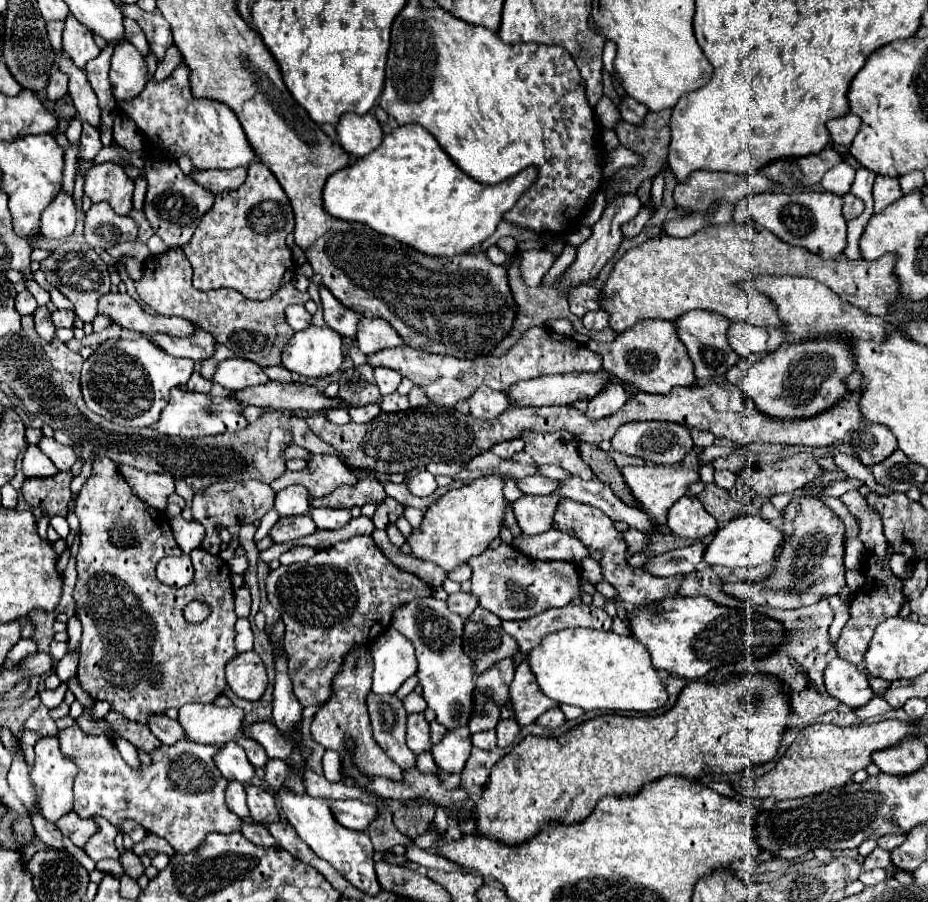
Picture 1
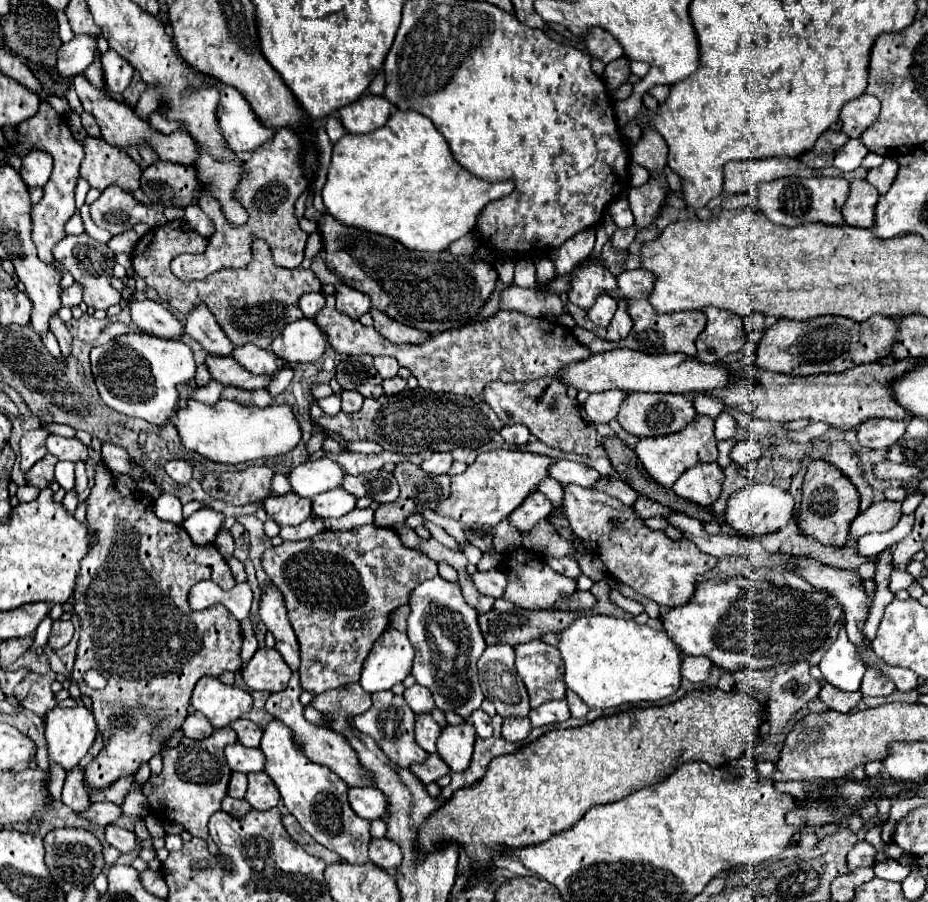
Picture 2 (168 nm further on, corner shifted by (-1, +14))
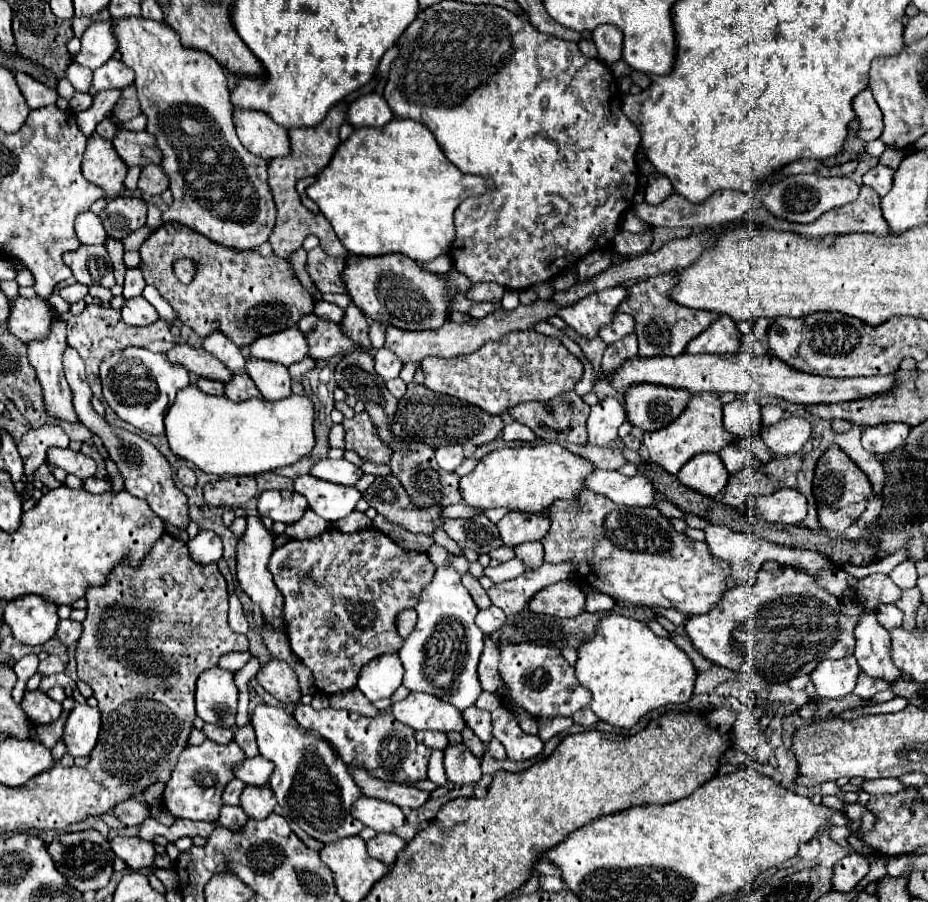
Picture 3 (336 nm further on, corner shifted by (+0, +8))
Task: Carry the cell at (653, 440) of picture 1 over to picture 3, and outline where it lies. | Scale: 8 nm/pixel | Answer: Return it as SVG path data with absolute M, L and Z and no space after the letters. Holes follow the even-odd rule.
M630 386L626 390L628 422L644 432L660 430L682 414L690 396L688 390L668 390L668 386Z

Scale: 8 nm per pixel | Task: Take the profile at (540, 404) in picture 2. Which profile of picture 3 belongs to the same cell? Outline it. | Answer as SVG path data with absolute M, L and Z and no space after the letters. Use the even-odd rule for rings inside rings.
M576 392L560 394L558 398L552 398L548 402L526 402L510 408L510 416L524 426L528 426L538 438L546 442L558 442L558 444L586 444L586 420L590 414L590 406L582 402L582 398Z

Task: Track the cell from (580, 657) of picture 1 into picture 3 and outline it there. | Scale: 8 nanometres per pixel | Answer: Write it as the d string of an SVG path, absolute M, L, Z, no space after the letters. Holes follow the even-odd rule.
M610 614L600 622L594 638L578 648L576 676L592 692L590 708L600 720L618 728L632 728L656 708L688 702L698 670L682 648L656 636L644 622Z

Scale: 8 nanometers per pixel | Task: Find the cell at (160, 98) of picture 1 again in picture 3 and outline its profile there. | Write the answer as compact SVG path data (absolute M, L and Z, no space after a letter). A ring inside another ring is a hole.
M234 108L234 124L240 142L256 156L272 160L290 154L288 130L276 126L268 114Z

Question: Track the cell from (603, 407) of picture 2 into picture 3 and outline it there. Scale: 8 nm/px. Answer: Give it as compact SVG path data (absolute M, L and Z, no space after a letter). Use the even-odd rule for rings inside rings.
M606 398L592 406L588 418L588 444L608 446L618 438L618 426L626 420L626 412L616 398Z

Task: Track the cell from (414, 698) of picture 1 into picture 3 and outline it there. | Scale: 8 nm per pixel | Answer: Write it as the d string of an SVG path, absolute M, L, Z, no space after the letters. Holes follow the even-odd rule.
M410 692L408 698L392 704L392 714L414 730L462 732L466 728L462 712L456 706L448 706L448 702L440 702L440 698L424 692Z

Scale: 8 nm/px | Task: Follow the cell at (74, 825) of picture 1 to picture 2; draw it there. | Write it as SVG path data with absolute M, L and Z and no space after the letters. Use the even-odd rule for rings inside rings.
M93 802L85 812L79 812L83 820L89 820L91 824L107 826L113 824L121 816L121 808L111 802Z

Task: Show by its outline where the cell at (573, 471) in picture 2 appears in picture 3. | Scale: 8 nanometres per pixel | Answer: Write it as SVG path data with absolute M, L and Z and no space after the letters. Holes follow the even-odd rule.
M594 470L588 476L586 486L596 494L604 494L604 496L612 498L616 504L654 506L658 502L658 494L652 486L652 480L644 474L630 478L620 472Z

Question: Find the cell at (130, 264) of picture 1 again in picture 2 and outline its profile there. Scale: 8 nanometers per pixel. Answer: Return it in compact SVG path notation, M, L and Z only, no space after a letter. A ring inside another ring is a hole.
M129 230L129 232L125 232L125 234L119 234L119 236L113 236L109 242L107 242L107 246L115 252L115 254L131 254L133 250L135 250L135 246L137 246L137 240L139 240L139 236L133 232L133 230Z

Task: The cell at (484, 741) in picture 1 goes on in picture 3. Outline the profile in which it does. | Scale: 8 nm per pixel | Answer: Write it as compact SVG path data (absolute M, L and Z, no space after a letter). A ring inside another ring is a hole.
M470 706L468 710L462 712L466 724L472 728L472 732L484 742L488 744L492 740L492 724L490 724L490 712L484 712L476 706Z

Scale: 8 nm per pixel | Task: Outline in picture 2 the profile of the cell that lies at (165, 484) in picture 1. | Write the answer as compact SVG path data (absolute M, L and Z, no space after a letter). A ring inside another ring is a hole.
M169 460L167 462L167 474L181 484L187 484L191 480L191 466L185 460Z

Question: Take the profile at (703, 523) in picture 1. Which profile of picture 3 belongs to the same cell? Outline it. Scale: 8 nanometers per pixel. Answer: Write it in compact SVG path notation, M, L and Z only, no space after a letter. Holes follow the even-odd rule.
M698 454L680 468L678 478L684 486L716 498L728 484L728 470L718 454Z

